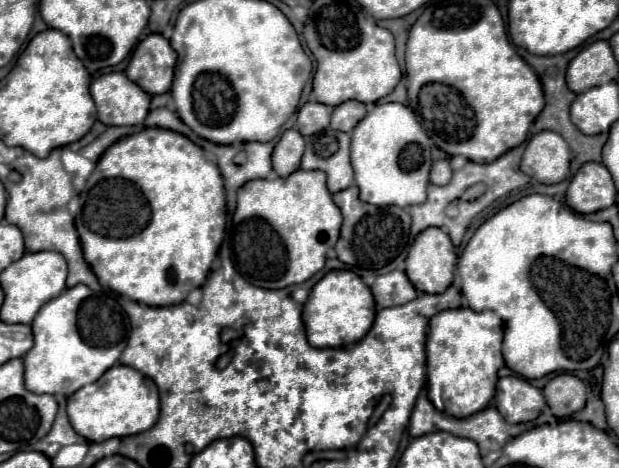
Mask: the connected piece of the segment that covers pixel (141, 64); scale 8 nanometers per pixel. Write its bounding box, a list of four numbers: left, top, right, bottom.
[127,34,177,94]

